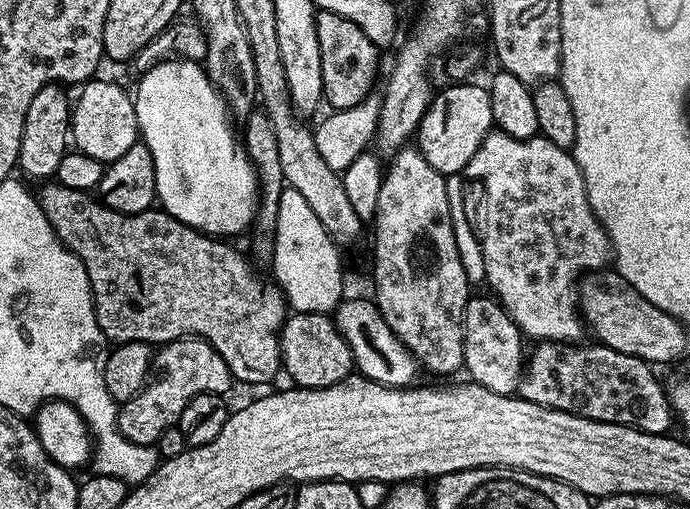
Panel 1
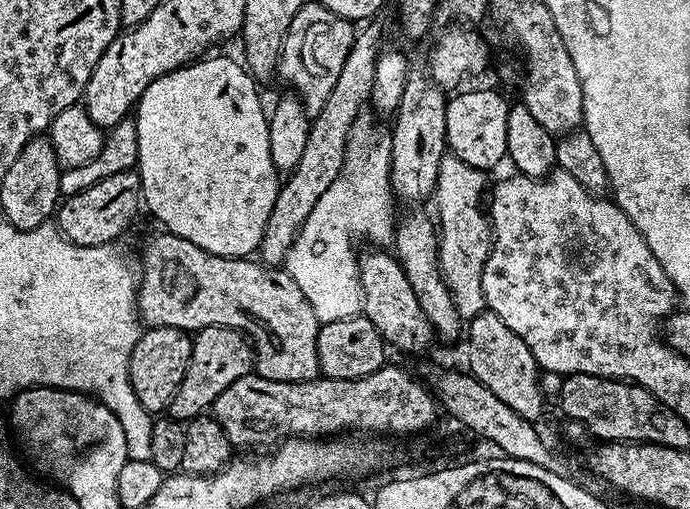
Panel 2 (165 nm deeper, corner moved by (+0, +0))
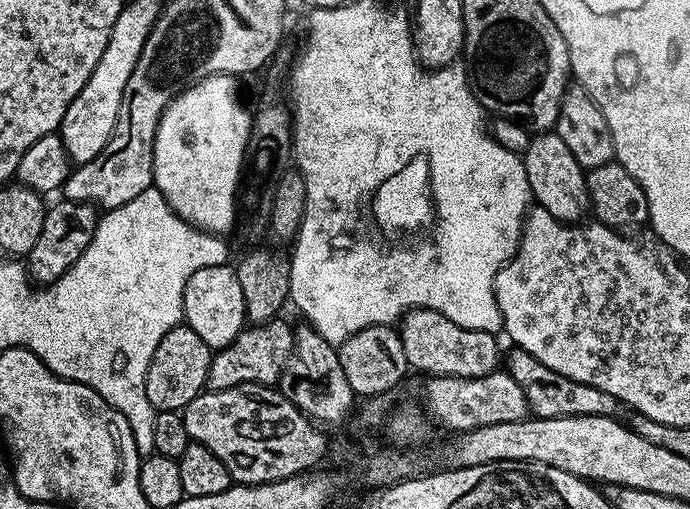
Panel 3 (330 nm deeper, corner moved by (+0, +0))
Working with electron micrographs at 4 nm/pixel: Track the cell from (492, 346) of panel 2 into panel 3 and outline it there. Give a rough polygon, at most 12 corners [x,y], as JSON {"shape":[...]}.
{"shape":[[513,347],[506,371],[536,418],[611,416],[620,401]]}

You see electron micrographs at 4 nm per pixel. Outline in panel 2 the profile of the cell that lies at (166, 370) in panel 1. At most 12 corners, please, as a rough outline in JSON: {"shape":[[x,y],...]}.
{"shape":[[226,326],[192,336],[190,366],[166,410],[205,415],[253,368],[252,342]]}

